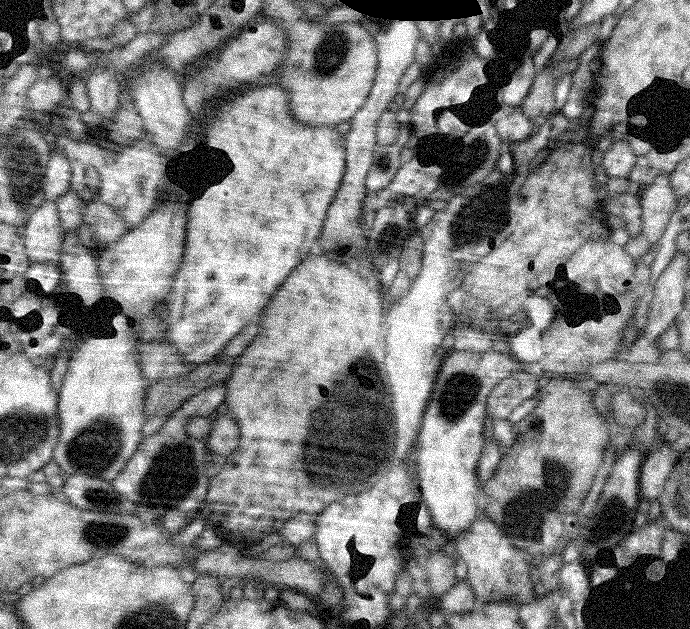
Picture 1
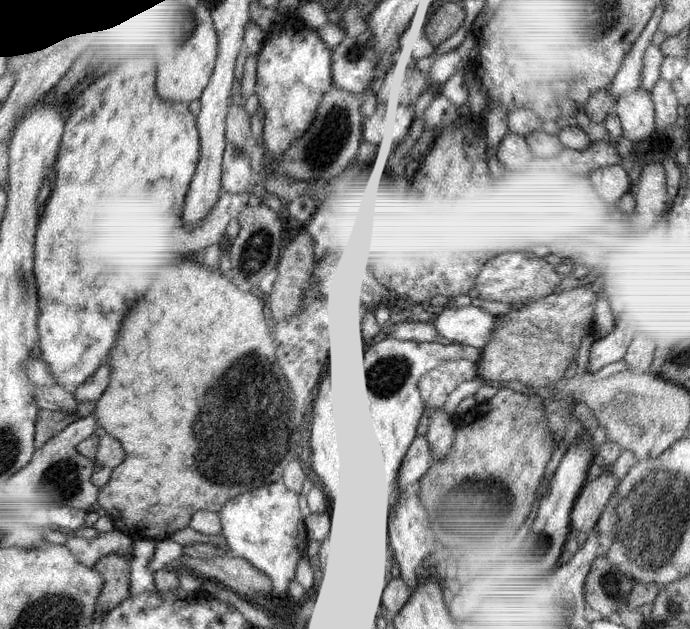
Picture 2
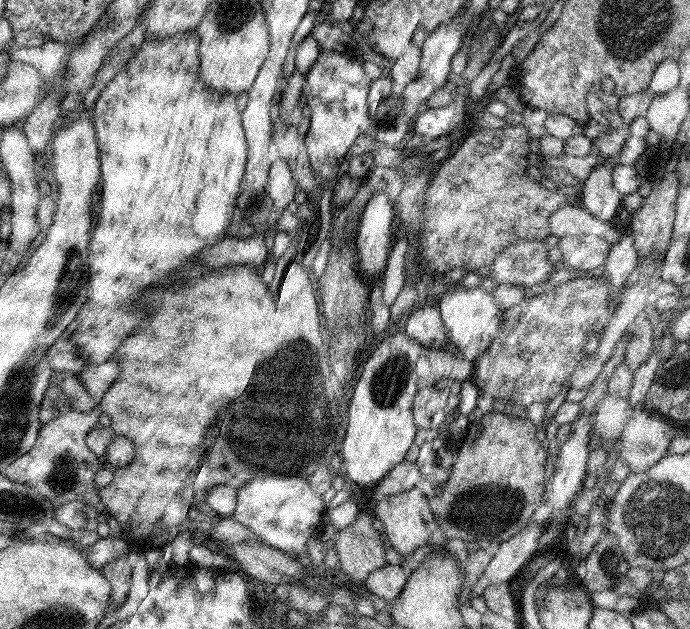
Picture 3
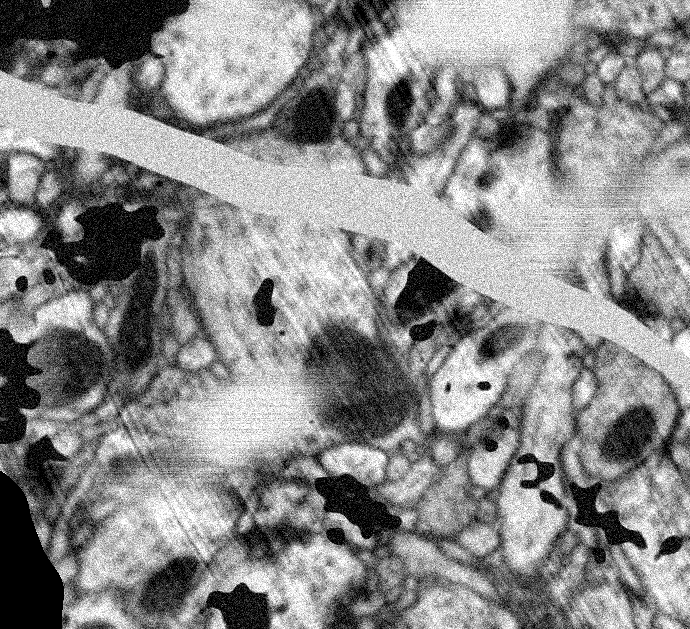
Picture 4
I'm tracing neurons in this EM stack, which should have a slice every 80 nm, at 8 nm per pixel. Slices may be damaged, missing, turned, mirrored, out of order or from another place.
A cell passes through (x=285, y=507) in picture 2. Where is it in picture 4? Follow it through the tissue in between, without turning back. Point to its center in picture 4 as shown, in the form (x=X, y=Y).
(x=356, y=463)

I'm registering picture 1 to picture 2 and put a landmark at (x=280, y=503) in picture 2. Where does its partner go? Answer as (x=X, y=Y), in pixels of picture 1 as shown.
(x=381, y=508)

